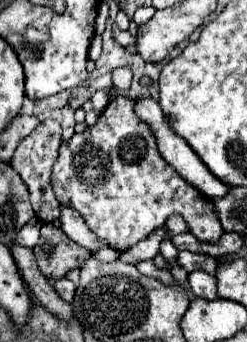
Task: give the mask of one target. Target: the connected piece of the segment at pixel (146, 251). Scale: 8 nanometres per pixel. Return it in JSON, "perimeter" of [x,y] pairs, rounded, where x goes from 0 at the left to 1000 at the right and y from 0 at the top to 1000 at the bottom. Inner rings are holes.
{"perimeter":[[[672,664],[632,670],[623,681],[607,681],[607,693],[575,699],[559,716],[543,716],[543,722],[526,728],[526,740],[510,734],[510,740],[486,746],[486,751],[494,751],[510,769],[551,769],[551,763],[567,763],[567,757],[615,757],[615,751],[640,740],[648,711],[656,711],[664,699],[680,699]]]}

